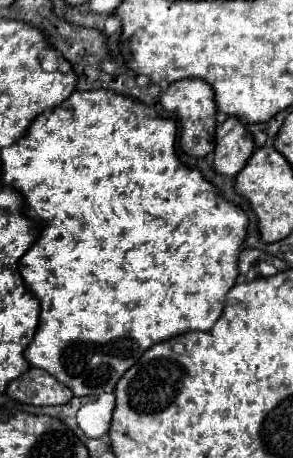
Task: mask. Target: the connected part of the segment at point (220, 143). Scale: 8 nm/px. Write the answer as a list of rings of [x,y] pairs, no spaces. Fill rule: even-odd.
[[[238,118],[216,126],[214,170],[222,176],[236,176],[254,152],[254,140]]]

